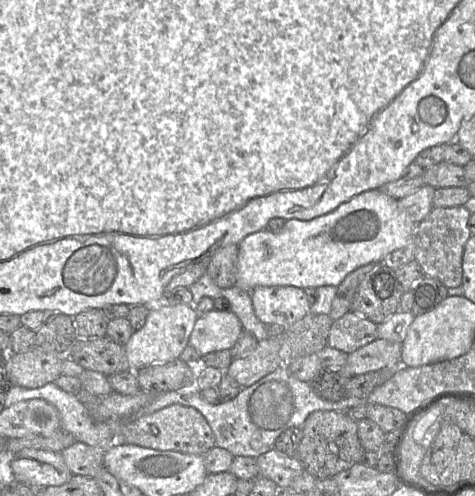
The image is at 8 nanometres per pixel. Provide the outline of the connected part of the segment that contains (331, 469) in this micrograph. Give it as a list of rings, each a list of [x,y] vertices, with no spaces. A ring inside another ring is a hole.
[[[318,410],[312,412],[302,426],[303,438],[299,447],[299,460],[304,470],[316,479],[332,478],[361,462],[363,453],[358,434],[357,422],[343,411]]]

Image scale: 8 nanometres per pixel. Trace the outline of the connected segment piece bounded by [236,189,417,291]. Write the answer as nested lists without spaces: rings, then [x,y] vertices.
[[[379,189],[362,192],[335,210],[311,220],[285,220],[283,228],[272,232],[263,229],[246,236],[238,244],[237,283],[251,291],[259,286],[295,286],[301,289],[321,286],[337,287],[357,268],[375,262],[386,262],[390,254],[415,236],[417,224],[395,199]]]

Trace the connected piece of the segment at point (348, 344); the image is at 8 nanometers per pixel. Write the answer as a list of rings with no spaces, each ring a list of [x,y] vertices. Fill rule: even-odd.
[[[353,311],[333,321],[327,346],[347,354],[376,340],[378,325]]]

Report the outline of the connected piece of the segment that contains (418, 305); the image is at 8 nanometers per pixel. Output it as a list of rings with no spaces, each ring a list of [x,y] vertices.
[[[424,276],[410,289],[404,291],[411,291],[413,295],[413,305],[411,312],[414,314],[414,316],[418,316],[433,310],[442,300],[444,300],[448,296],[448,288],[438,280],[428,276]]]

